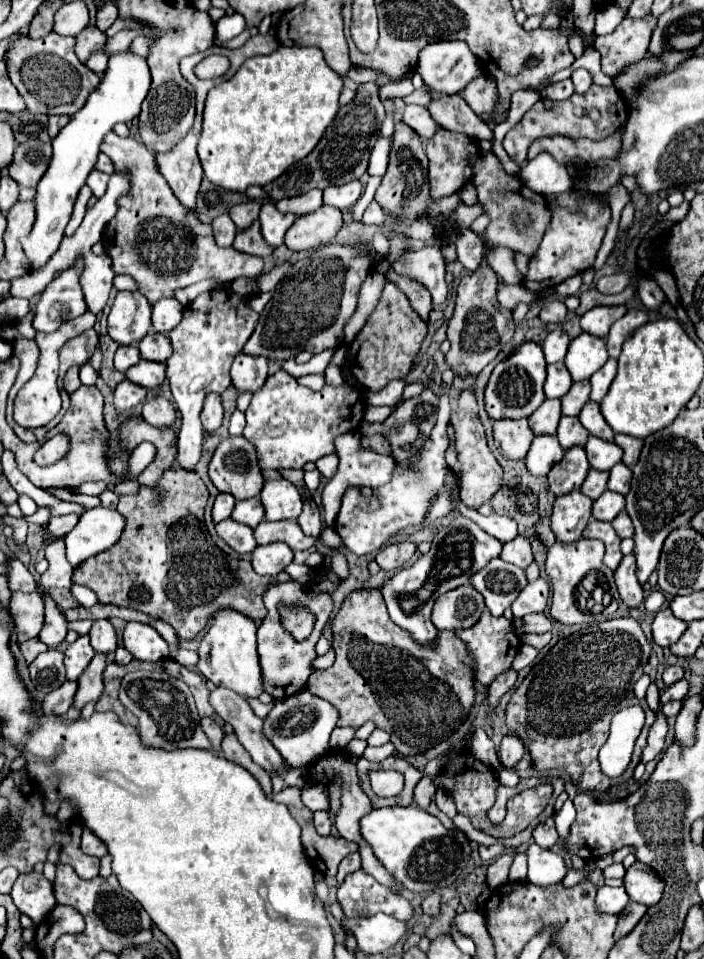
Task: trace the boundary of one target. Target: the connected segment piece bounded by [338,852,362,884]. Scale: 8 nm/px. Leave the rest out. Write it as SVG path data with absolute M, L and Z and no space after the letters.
M354 852L354 854L348 854L342 862L340 862L340 868L338 868L338 882L342 884L342 880L348 876L348 874L352 874L352 872L356 872L356 870L360 870L362 866L360 866L360 854L358 852Z

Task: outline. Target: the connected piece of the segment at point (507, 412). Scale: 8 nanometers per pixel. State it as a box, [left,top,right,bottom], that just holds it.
[484,342,546,420]

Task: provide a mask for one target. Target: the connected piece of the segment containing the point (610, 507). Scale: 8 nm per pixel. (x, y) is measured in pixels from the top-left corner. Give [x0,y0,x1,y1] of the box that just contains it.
[592,490,624,522]

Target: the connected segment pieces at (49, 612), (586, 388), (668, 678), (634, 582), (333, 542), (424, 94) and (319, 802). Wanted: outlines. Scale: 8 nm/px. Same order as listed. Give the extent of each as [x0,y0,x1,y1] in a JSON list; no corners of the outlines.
[[38,596,68,648],[562,380,590,416],[662,664,684,686],[616,554,644,608],[322,527,343,548],[402,88,430,106],[302,784,330,812]]

